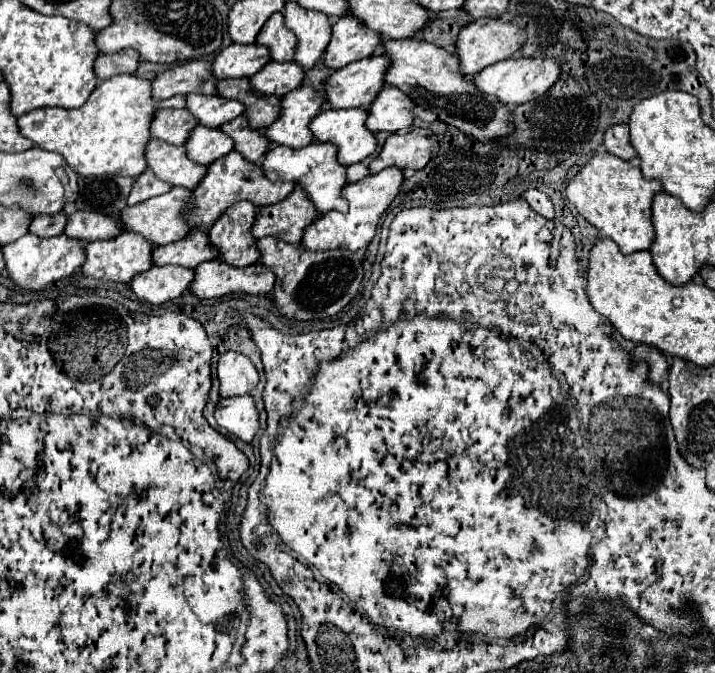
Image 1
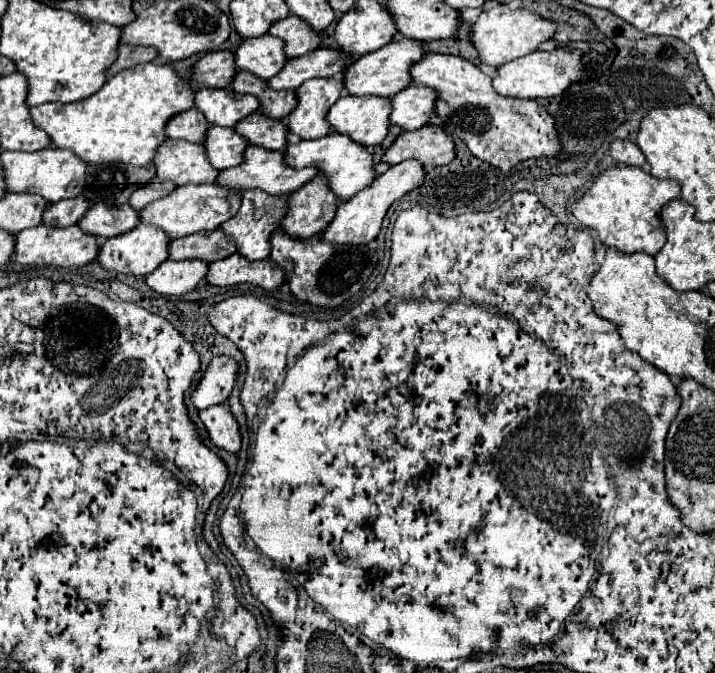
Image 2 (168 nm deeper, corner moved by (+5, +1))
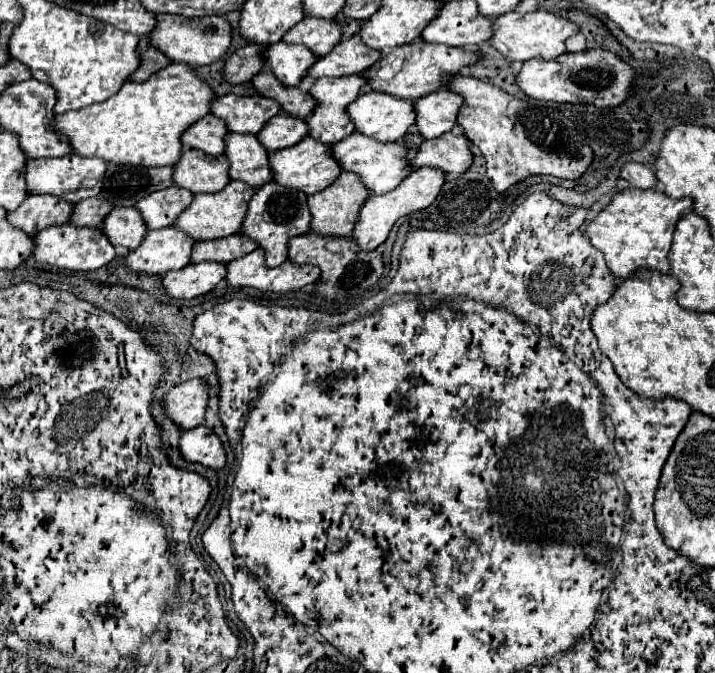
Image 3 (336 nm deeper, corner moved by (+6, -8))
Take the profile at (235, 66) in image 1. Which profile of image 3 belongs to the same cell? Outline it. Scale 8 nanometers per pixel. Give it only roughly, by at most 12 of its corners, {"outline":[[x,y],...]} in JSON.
{"outline":[[285,42],[261,52],[265,68],[285,86],[299,86],[315,56]]}

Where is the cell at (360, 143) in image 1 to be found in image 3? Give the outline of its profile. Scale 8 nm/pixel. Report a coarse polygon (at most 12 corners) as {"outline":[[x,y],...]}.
{"outline":[[381,92],[349,104],[355,130],[399,142],[415,122],[413,104]]}

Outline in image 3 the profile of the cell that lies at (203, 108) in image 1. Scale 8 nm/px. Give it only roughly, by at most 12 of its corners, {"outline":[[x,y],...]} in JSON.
{"outline":[[225,94],[211,114],[229,132],[257,134],[279,112],[263,96]]}

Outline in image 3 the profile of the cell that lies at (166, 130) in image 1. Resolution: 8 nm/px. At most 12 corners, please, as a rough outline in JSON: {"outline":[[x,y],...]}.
{"outline":[[207,114],[183,132],[183,148],[219,156],[227,126]]}

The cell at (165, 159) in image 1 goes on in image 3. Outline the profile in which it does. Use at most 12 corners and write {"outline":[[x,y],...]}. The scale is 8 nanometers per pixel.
{"outline":[[183,150],[173,184],[193,194],[227,186],[229,162]]}

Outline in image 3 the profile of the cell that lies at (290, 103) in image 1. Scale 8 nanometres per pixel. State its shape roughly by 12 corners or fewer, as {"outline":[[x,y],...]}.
{"outline":[[319,78],[305,118],[309,136],[333,144],[355,132],[345,110],[365,78]]}

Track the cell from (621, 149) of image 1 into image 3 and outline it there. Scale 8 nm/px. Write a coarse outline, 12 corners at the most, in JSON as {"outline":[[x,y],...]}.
{"outline":[[627,162],[621,168],[635,188],[655,188],[653,170],[639,162]]}

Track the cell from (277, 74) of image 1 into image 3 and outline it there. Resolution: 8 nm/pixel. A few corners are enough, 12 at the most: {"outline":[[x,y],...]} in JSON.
{"outline":[[351,36],[317,58],[307,78],[361,74],[381,54]]}

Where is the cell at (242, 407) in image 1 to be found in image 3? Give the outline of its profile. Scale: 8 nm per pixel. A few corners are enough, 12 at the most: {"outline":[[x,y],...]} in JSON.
{"outline":[[207,426],[185,430],[179,450],[215,470],[227,464],[221,438]]}

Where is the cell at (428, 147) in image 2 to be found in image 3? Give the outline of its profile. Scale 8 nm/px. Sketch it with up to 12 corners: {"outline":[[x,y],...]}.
{"outline":[[453,132],[425,140],[409,168],[463,174],[473,162],[469,140]]}

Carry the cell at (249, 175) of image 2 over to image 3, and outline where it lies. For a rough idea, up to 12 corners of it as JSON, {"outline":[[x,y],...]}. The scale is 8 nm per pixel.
{"outline":[[305,136],[271,152],[273,182],[321,192],[341,174],[329,146]]}

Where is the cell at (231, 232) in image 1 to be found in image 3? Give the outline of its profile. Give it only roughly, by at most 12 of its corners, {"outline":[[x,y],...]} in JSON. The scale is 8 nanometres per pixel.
{"outline":[[265,184],[253,194],[241,234],[287,260],[285,240],[309,230],[307,196]]}

